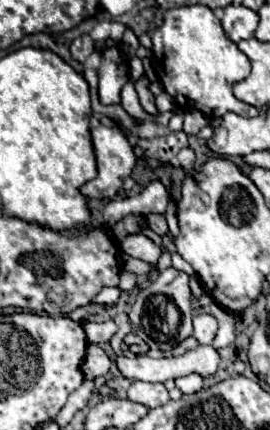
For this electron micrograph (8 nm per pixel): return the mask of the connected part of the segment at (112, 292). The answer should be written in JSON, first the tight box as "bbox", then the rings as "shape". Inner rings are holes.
{"bbox":[93,287,121,305],"shape":[[[105,287],[95,299],[93,299],[93,305],[97,305],[97,303],[117,303],[119,301],[119,295],[121,295],[121,291],[117,289],[117,287]]]}

